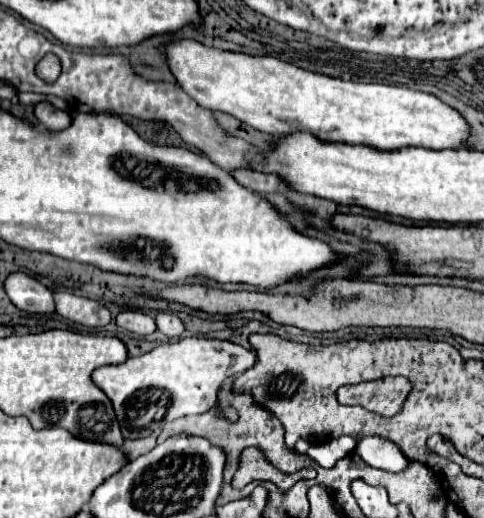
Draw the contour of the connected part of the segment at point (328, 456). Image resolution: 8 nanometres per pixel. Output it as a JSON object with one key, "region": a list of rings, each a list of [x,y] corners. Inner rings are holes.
{"region":[[[341,436],[335,440],[325,440],[325,442],[299,442],[297,452],[305,452],[311,456],[319,466],[323,468],[333,468],[337,460],[341,460],[345,454],[349,454],[355,448],[355,440],[349,436]]]}

